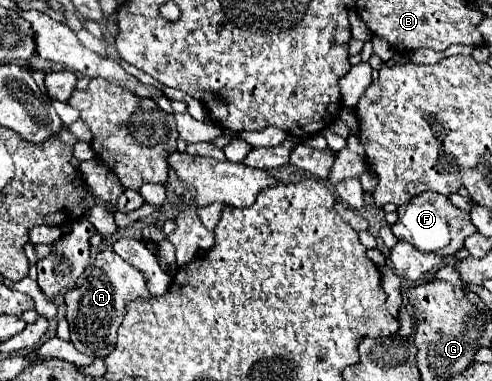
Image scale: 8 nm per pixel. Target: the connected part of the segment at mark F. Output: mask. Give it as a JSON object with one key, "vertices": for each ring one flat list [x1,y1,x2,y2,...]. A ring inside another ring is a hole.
{"vertices":[[434,191,416,195,408,203,400,205,396,213,398,213,398,221,392,225,392,233,398,239,412,243,420,251,440,253,442,257,454,255,458,249,464,247,464,239,476,233,476,227,470,221,470,213,454,207,446,195,440,195]]}

